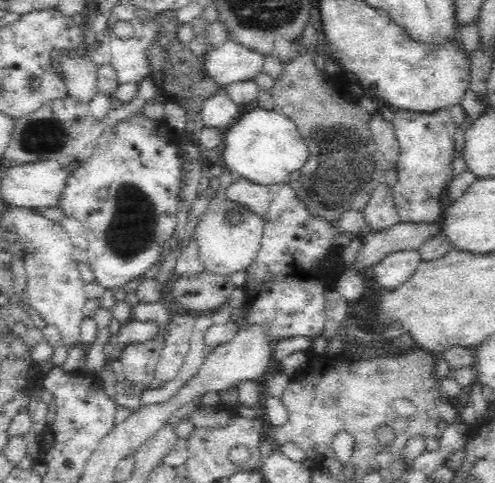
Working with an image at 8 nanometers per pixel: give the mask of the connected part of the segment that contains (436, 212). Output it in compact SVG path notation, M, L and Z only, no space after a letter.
M454 106L436 114L424 114L399 109L387 118L393 124L402 152L394 168L398 180L394 185L396 206L402 222L433 223L440 219L444 203L440 202L440 190L450 182L451 150L453 134L458 123L466 118L466 109Z

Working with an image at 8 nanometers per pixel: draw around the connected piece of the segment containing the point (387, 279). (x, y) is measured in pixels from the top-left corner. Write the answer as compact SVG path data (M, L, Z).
M398 250L378 260L372 266L372 272L378 284L389 289L406 281L406 278L416 270L420 261L420 257L414 253L414 250Z

